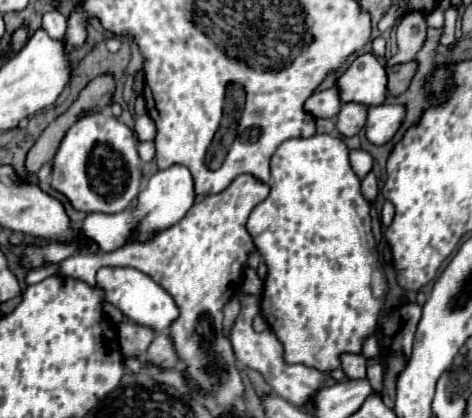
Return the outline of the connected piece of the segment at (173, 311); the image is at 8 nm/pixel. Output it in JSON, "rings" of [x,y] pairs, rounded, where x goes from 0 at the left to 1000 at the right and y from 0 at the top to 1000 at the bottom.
{"rings":[[[212,641],[203,656],[203,675],[208,689],[220,699],[220,718],[242,727],[271,766],[314,780],[326,794],[347,794],[360,785],[360,775],[377,761],[377,732],[369,722],[369,713],[339,684],[331,679],[314,656],[288,646],[288,641]]]}

